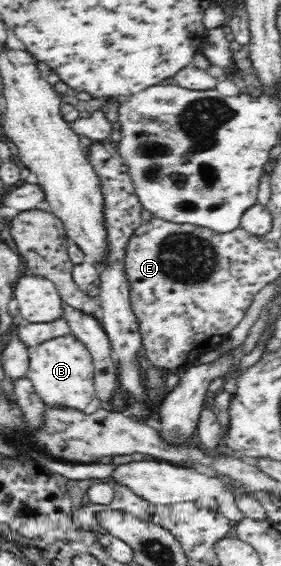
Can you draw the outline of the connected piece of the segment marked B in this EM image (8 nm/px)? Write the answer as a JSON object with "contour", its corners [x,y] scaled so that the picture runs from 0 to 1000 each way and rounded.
{"contour":[[[256,588],[107,611],[96,664],[160,714],[206,714],[299,726],[313,712],[345,701],[324,624]]]}

